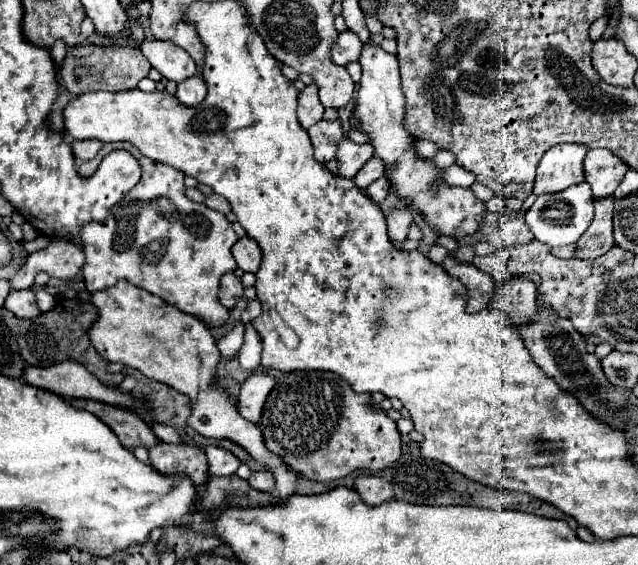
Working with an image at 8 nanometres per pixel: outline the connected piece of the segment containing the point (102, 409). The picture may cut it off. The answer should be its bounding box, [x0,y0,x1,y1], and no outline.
[70,399,162,449]

